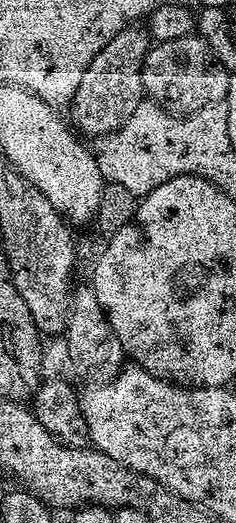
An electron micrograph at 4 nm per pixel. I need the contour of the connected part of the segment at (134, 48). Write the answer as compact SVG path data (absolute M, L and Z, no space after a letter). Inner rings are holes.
M141 25L127 26L115 37L111 37L111 41L103 45L99 53L95 53L91 65L87 65L83 73L83 81L79 81L71 104L72 126L82 136L104 137L112 131L119 130L127 121L127 117L137 113L137 106L143 102L141 70L145 64L145 55L149 51L151 40L148 30L144 26L137 26Z

